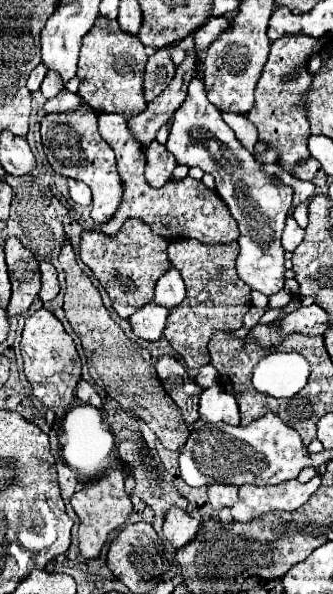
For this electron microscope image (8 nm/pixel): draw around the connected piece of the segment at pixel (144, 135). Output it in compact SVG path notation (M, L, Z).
M187 52L187 58L177 66L177 74L171 80L171 84L153 102L149 102L149 106L143 112L127 120L129 132L137 138L137 142L141 142L147 148L155 140L157 130L163 124L167 124L173 118L175 110L183 104L187 96L187 84L195 74L197 74L195 52Z

